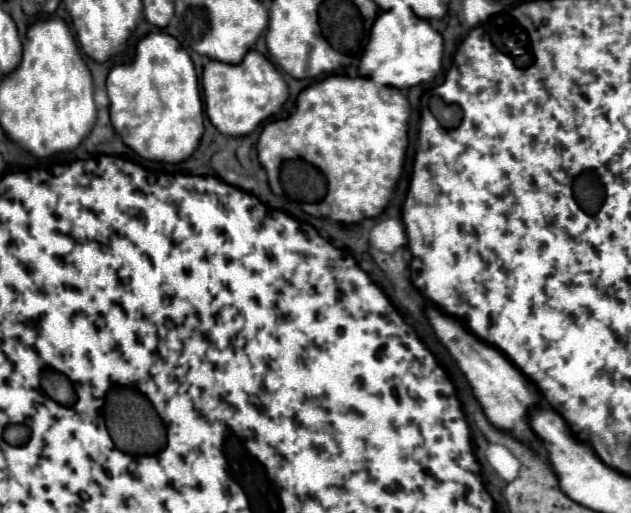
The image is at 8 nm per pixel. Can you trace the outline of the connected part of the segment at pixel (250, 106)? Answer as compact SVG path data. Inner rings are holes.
M247 52L241 64L211 60L203 70L205 108L211 124L225 136L247 136L263 120L275 116L289 98L289 88L279 70L259 52Z

